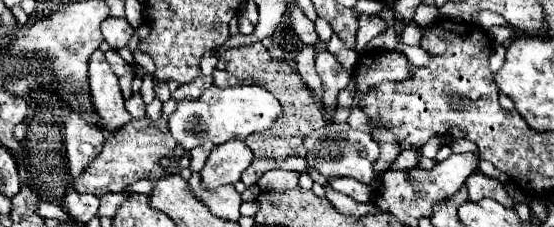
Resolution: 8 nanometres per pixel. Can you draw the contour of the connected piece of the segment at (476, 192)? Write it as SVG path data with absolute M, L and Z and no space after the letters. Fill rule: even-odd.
M481 171L471 173L469 179L467 179L467 183L465 183L465 187L467 187L467 191L469 191L469 199L471 199L471 201L481 201L483 197L493 197L493 199L497 199L501 205L513 207L513 201L511 201L511 197L507 195L503 183L497 181L497 179L491 179L491 177L487 177L487 175L483 175Z

